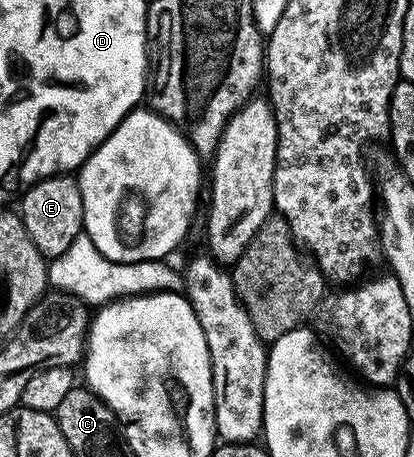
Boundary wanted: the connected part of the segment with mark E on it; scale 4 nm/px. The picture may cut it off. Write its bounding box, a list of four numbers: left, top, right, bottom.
[18,173,84,260]

